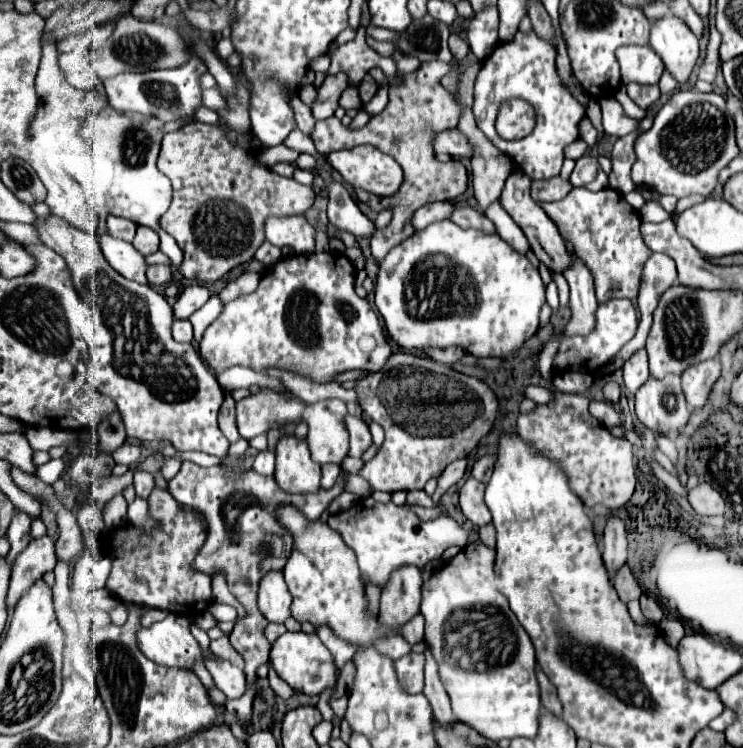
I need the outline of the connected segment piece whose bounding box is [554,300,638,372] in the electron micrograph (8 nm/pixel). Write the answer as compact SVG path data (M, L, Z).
M610 300L598 306L596 310L596 328L590 336L572 336L562 340L560 350L554 358L554 368L564 370L580 370L580 372L596 372L600 370L618 350L636 334L638 318L632 300Z

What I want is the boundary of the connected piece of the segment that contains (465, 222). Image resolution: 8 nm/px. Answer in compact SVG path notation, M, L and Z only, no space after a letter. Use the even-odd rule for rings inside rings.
M470 206L456 208L454 214L450 216L450 220L456 222L460 228L478 228L478 230L482 230L486 234L496 234L494 232L494 224L490 224L490 220L482 212L474 210Z

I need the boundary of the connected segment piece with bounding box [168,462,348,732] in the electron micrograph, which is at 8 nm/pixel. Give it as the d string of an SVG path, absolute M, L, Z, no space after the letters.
M182 462L180 472L168 482L170 494L180 504L200 510L208 520L208 540L202 546L202 550L198 552L198 556L194 560L194 568L208 576L218 570L224 570L228 576L230 592L236 596L236 600L246 610L246 618L236 622L236 626L230 634L230 642L242 654L242 658L246 662L248 690L238 700L226 702L226 710L240 720L240 726L244 732L250 726L250 718L252 718L254 682L258 678L256 668L260 664L268 662L268 650L270 650L270 642L264 636L264 628L266 628L268 620L258 612L258 606L256 606L258 582L268 570L282 568L292 552L292 538L278 524L274 510L282 502L292 502L310 520L318 520L320 514L330 504L330 500L344 492L342 480L346 480L346 476L348 476L348 472L340 470L336 484L330 490L314 492L314 496L290 496L290 492L282 492L282 488L278 488L278 482L274 480L274 476L266 478L266 476L258 476L254 470L246 470L242 474L242 478L230 478L230 476L226 476L224 468L220 468L220 466L202 468L194 462Z

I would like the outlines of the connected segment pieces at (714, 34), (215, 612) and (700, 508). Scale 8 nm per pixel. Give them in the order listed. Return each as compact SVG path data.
M710 26L710 42L706 48L706 58L700 66L700 74L698 78L704 82L714 82L716 80L716 72L720 68L720 56L718 56L718 46L720 46L720 32L716 30L716 26Z
M214 602L208 610L212 612L212 616L214 616L218 622L228 622L228 620L236 620L236 618L238 618L236 608L226 606L226 604L216 604L216 602Z
M700 482L690 490L690 504L698 514L704 516L714 516L714 514L724 514L724 500L720 492L716 492L710 484Z

